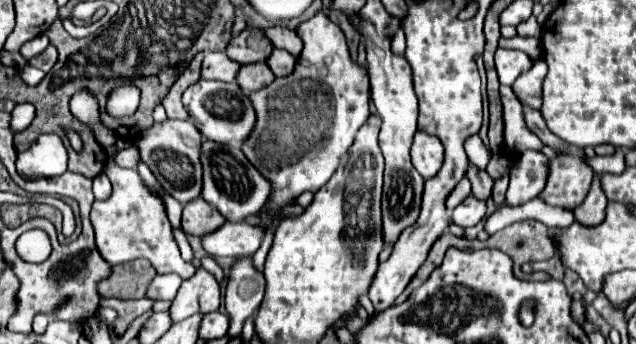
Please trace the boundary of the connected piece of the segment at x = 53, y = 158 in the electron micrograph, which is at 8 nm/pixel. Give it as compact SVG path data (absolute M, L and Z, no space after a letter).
M41 134L29 146L29 150L17 156L17 172L25 178L51 178L51 176L61 176L63 172L67 172L67 152L61 138L57 134Z

